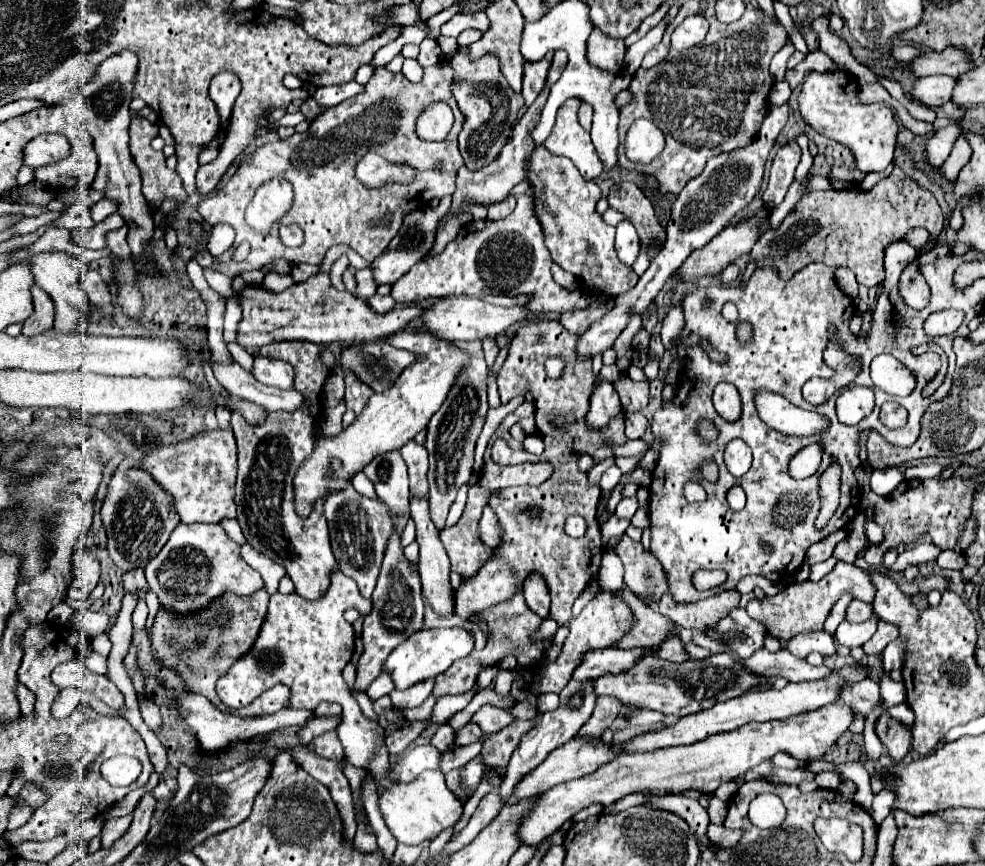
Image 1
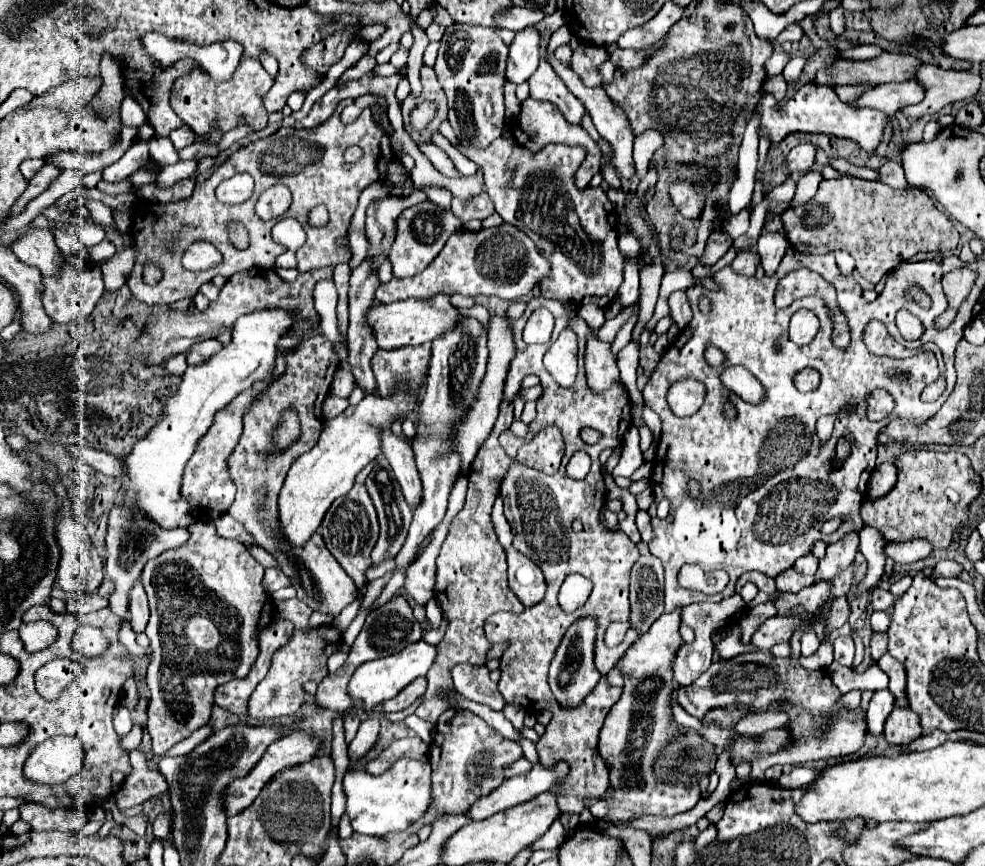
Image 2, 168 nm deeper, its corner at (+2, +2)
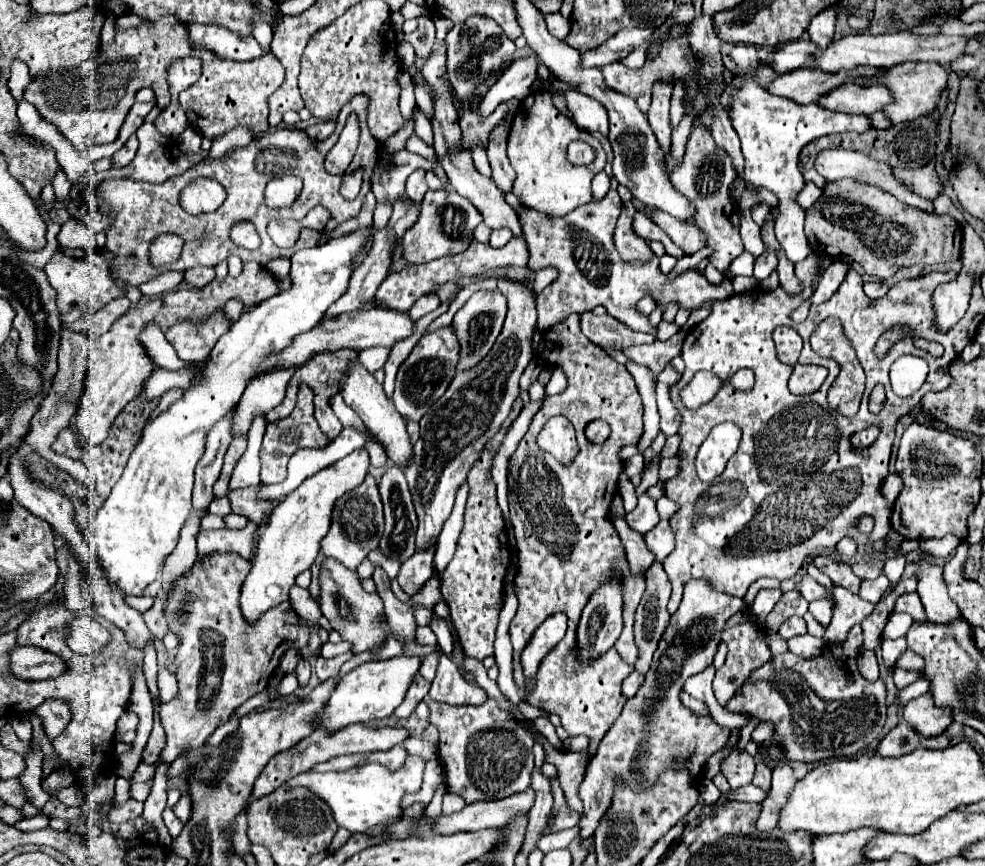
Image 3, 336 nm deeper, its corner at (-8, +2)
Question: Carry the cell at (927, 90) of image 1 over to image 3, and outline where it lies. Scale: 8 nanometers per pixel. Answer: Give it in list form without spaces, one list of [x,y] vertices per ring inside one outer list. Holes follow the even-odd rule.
[[[844,84],[836,90],[824,94],[824,98],[818,98],[818,104],[844,112],[844,114],[872,114],[882,110],[888,102],[892,102],[892,94],[884,86],[856,86],[856,84]]]

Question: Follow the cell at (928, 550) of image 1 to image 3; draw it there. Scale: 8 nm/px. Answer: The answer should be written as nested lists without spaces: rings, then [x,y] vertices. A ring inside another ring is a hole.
[[[834,588],[834,616],[826,628],[824,640],[844,640],[852,624],[860,624],[872,612],[872,608],[872,604],[860,600],[858,596],[846,594],[844,588]]]

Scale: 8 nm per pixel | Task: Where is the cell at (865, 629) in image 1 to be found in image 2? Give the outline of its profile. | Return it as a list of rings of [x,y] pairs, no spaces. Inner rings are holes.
[[[872,612],[870,616],[870,624],[872,624],[872,630],[874,632],[886,632],[888,626],[890,626],[890,614],[888,612]]]

